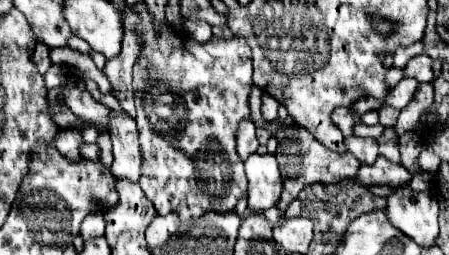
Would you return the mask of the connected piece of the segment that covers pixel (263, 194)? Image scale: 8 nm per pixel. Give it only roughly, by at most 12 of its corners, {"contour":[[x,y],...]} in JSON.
{"contour":[[254,153],[244,167],[248,207],[274,207],[284,185],[276,157]]}

